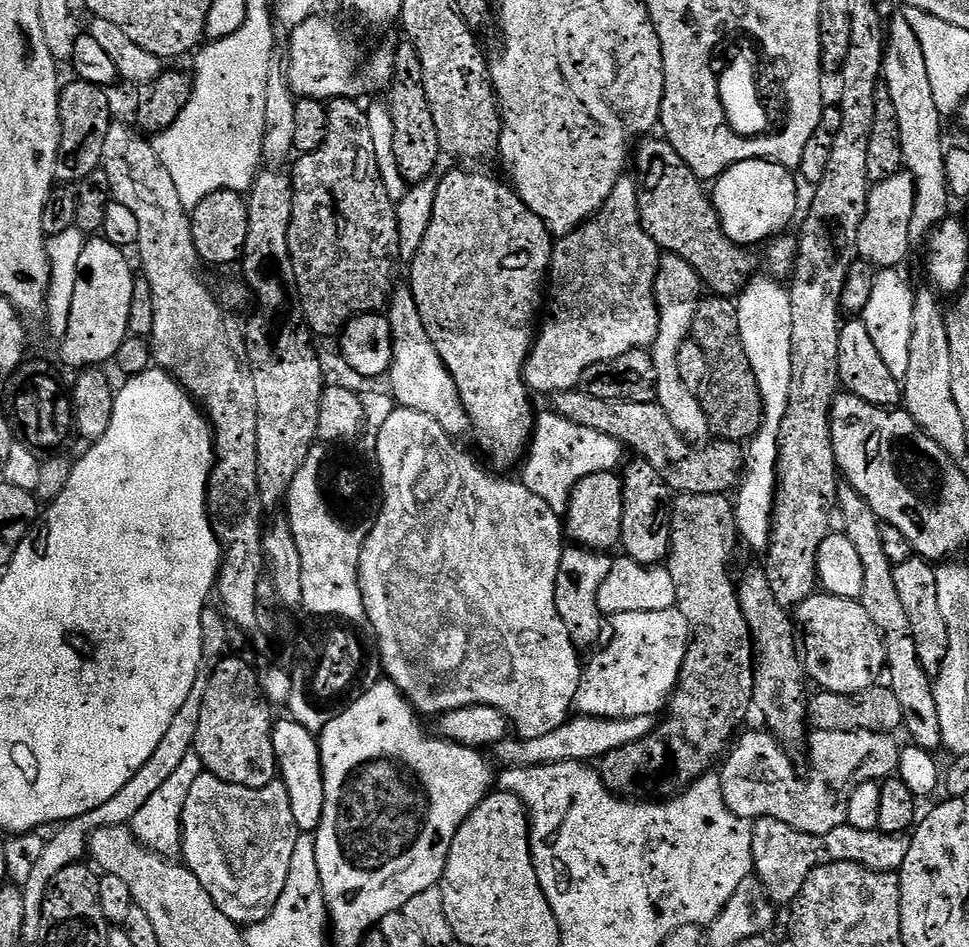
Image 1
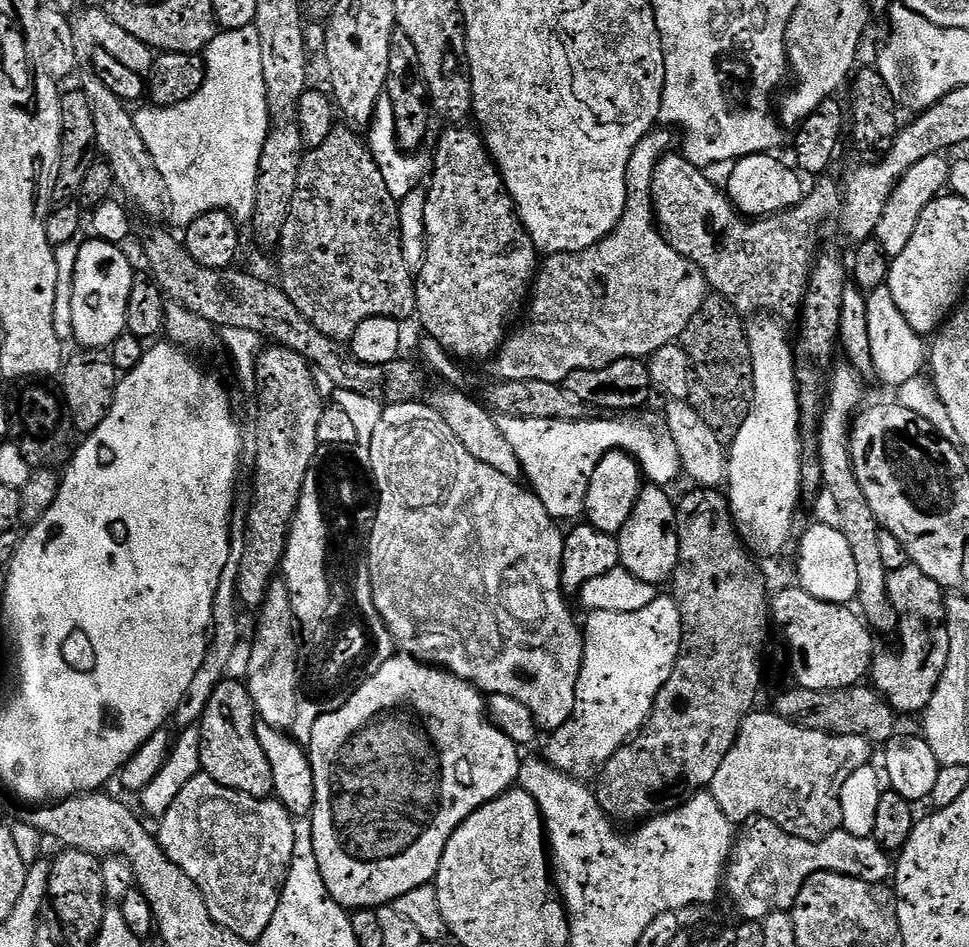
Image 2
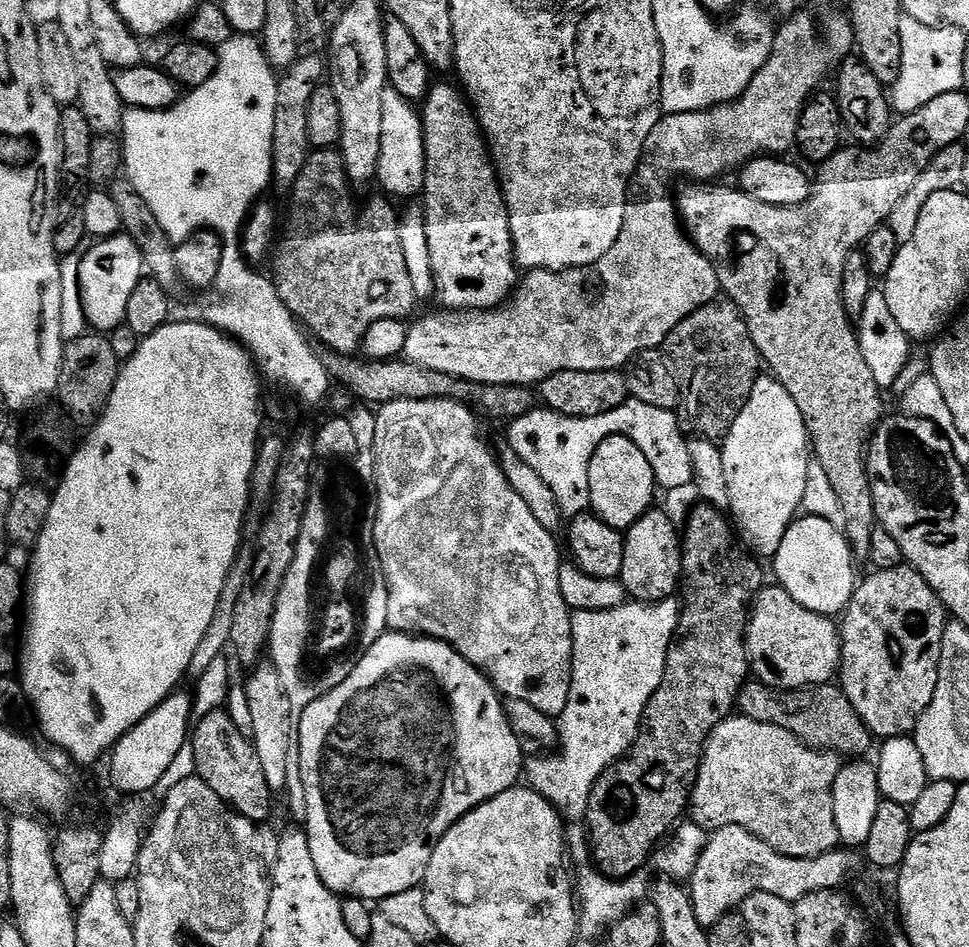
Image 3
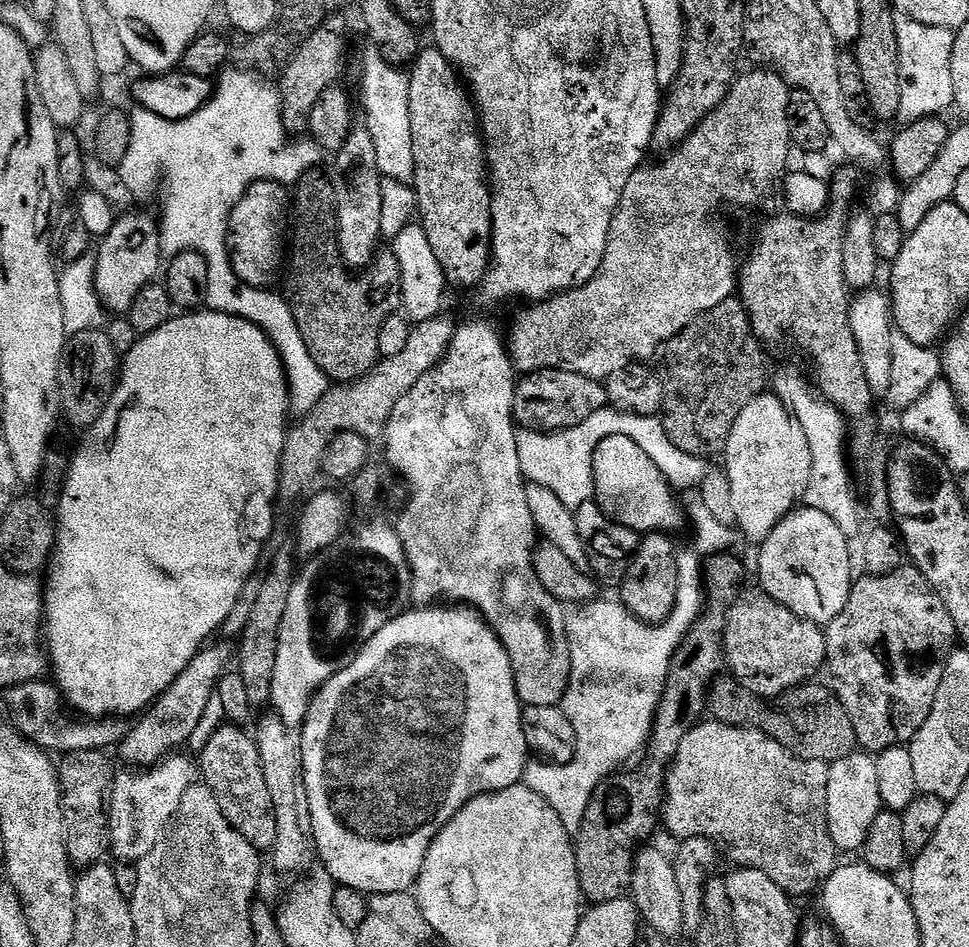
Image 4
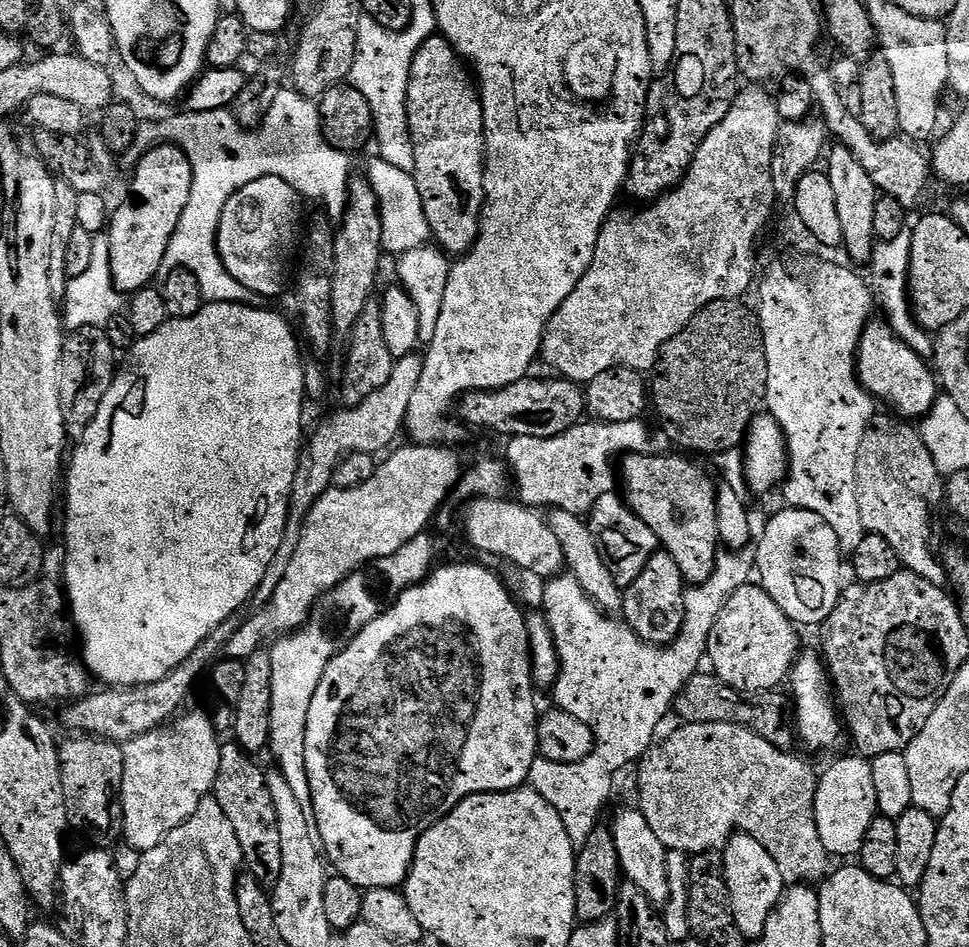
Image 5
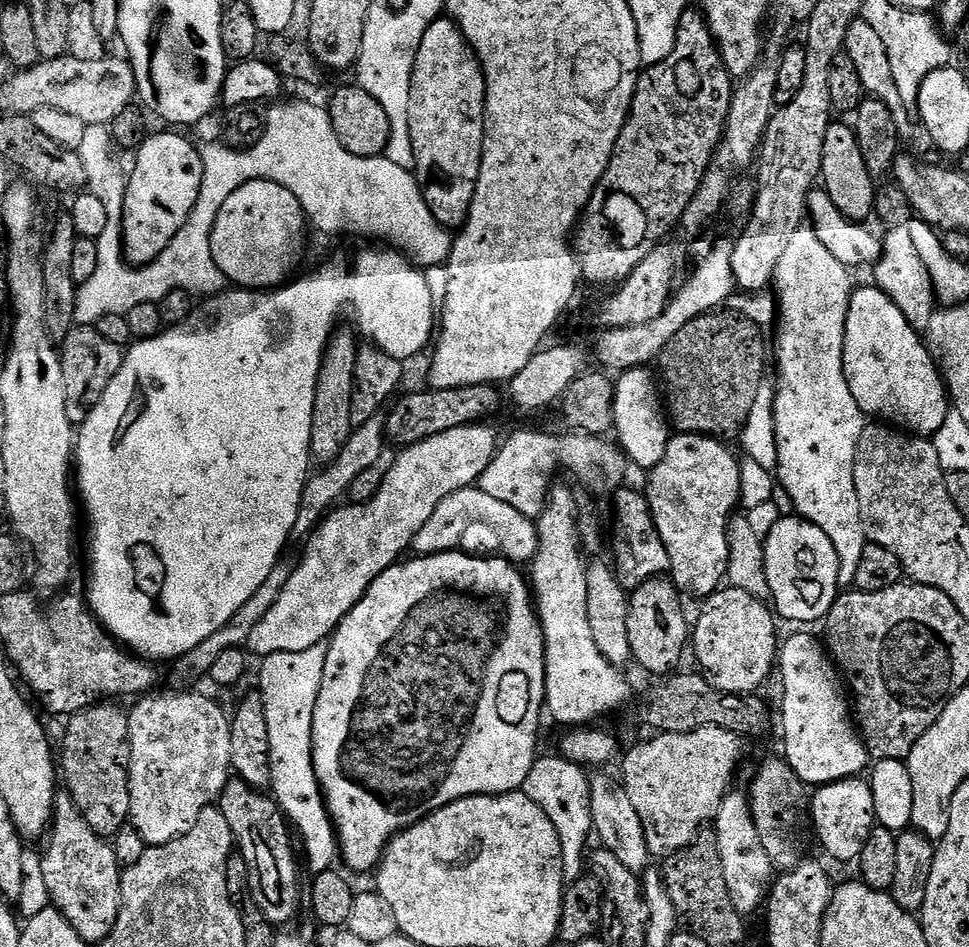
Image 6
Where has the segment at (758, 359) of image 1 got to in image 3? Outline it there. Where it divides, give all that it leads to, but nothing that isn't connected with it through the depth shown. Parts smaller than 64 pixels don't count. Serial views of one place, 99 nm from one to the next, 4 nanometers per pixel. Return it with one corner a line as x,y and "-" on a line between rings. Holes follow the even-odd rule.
764,374
754,382
754,390
750,390
746,406
738,418
734,418
722,441
722,462
726,466
730,489
730,506
727,511
739,539
753,556
775,557
778,546
782,546
782,538
786,538
786,530
801,511
810,467
810,441
802,410
798,410
798,402
790,398
786,386
782,386
775,376

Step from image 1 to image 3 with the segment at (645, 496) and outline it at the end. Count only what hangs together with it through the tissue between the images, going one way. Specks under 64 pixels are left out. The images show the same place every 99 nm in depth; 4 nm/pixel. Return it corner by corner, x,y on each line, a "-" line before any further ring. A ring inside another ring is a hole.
653,510
642,514
634,526
624,532
624,557
618,577
633,601
656,604
659,600
670,600
677,595
682,584
682,536
678,524
664,512

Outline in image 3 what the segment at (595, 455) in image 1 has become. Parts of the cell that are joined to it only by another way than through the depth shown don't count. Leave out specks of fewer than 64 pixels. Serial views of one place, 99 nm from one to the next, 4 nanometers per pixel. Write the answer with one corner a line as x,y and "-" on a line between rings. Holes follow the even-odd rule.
629,400
622,406
610,410
606,414
598,414
590,418
577,416
559,416
556,412
547,410
533,410
522,418
511,421
507,425
507,447
513,448
527,462
535,472
543,478
546,486
554,490
554,498
558,500
560,515
564,518
583,516
590,508
590,458
594,450
607,436
625,436
630,438
646,454
646,462
654,470
654,478
661,489
684,488
692,484
692,467
690,466
690,450
686,439
685,429
680,426
680,417
673,410
662,410
658,406
646,406
641,400

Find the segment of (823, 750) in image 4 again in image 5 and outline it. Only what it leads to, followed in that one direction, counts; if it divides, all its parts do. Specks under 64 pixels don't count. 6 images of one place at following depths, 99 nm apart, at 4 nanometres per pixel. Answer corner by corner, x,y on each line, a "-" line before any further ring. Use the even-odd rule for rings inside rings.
697,674
689,680
674,701
674,712
686,724
709,724
710,722
726,722
749,728
758,738
766,738
770,746
791,749
794,740
794,708
783,691
757,692
741,694
728,688
714,674

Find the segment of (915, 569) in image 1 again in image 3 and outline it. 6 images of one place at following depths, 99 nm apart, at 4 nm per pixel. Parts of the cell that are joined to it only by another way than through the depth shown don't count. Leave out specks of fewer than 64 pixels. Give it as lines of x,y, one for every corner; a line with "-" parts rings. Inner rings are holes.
901,566
894,570
872,570
869,576
859,581
856,590
852,594
852,601
849,602
846,611
843,613
842,632
840,637
840,670
838,673
838,687
846,694
846,698
850,698
850,706
854,706
854,710
858,710
858,718
862,718
862,722
866,722
868,729
872,731
873,737
887,738
895,736
905,736
915,733
916,723
922,718
922,714
926,710
926,706
930,706
930,702
934,698
934,690
938,686
938,670
940,669
940,659
942,658
942,634
946,630
949,622
949,615
944,611
944,603
938,598
938,594
934,594
934,590
926,582
926,578
922,578
922,574
918,574
907,566

